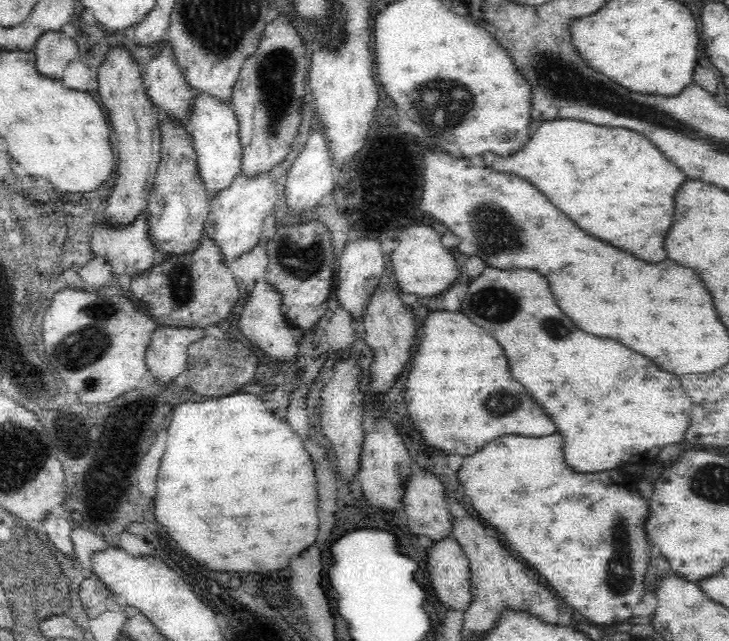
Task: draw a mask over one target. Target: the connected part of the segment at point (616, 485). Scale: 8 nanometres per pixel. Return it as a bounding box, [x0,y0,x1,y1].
[457,434,650,624]

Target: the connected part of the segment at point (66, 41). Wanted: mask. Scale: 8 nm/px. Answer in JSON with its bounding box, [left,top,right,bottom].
[36,31,81,79]

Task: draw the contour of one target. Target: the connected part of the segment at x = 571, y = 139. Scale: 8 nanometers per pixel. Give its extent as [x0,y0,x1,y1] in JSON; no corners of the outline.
[482,119,686,262]

